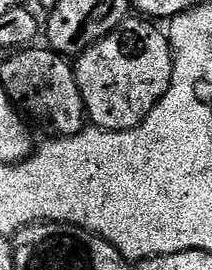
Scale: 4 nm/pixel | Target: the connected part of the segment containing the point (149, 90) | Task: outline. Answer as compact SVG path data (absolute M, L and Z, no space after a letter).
M129 17L116 30L82 51L74 63L78 89L82 93L84 114L93 128L105 133L123 133L134 129L151 113L154 105L172 84L172 47L167 34L155 22L144 17Z

